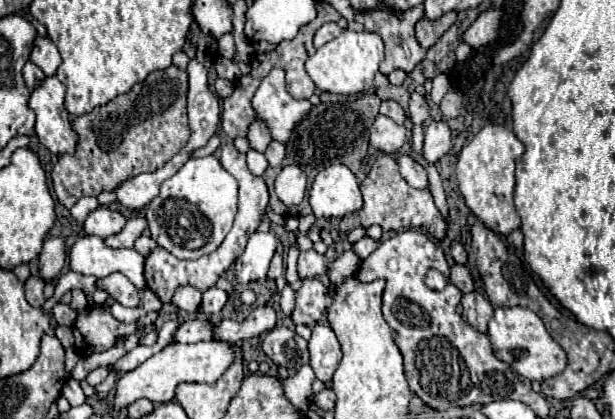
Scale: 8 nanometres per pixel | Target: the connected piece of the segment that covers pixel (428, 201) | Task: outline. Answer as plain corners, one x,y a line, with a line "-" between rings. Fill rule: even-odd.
381,156
375,160
371,172
367,178
361,182
361,192
363,192
363,208
361,212
355,212
353,216
345,216
339,224
341,232
351,232
355,228
369,228
373,224
381,226
383,232
399,232
405,228
419,228
431,234
435,240
443,240
447,234
447,224
441,218
433,196
427,190
415,190
411,188
399,174
399,164
393,156

